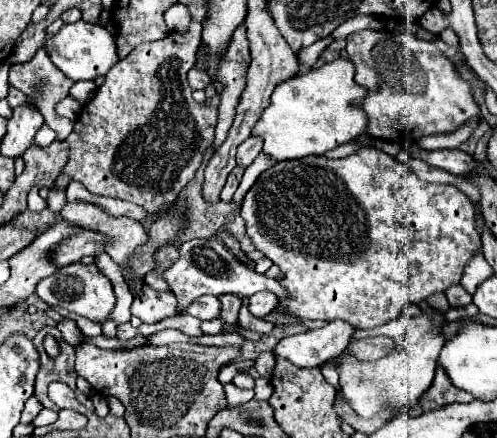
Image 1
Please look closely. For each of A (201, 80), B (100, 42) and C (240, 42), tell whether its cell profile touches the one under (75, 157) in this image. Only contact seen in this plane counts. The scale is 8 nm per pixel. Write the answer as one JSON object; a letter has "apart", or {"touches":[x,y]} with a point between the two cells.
{"A":{"touches":[187,79]},"B":{"touches":[110,68]},"C":{"touches":[215,127]}}

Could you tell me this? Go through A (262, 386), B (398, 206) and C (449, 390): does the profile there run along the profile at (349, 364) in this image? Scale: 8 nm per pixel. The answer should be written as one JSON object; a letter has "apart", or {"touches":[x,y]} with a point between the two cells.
{"A":"apart","B":{"touches":[380,324]},"C":{"touches":[427,388]}}

